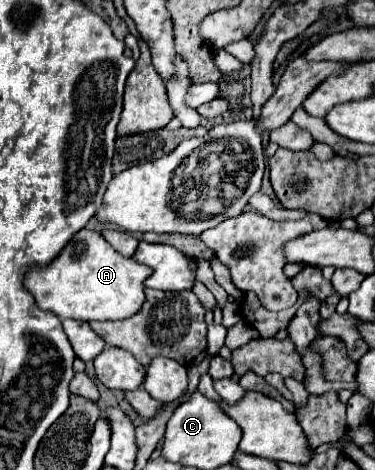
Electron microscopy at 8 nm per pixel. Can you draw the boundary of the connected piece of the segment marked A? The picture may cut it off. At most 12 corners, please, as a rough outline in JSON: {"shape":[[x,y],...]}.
{"shape":[[85,227],[23,287],[59,319],[127,319],[149,267]]}

